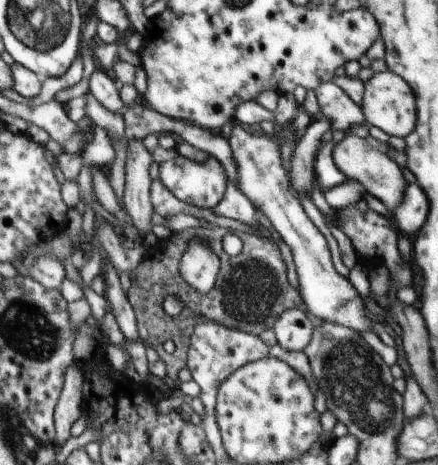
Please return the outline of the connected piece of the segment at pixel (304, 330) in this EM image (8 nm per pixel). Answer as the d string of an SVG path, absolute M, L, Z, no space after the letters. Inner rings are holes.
M303 308L287 309L273 325L277 343L287 351L303 351L313 337L313 328Z

